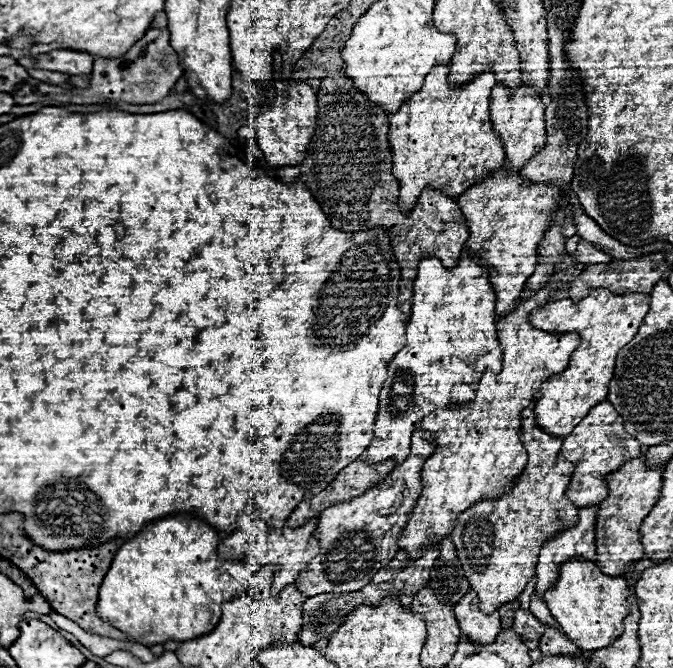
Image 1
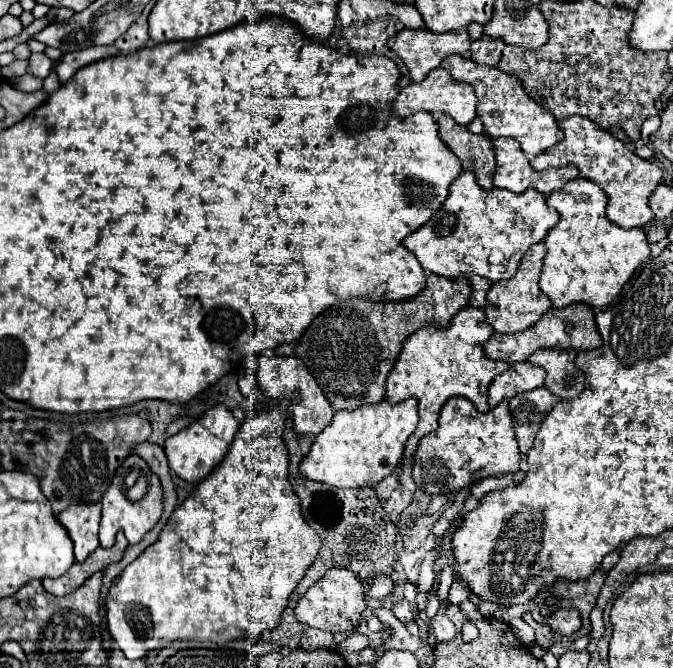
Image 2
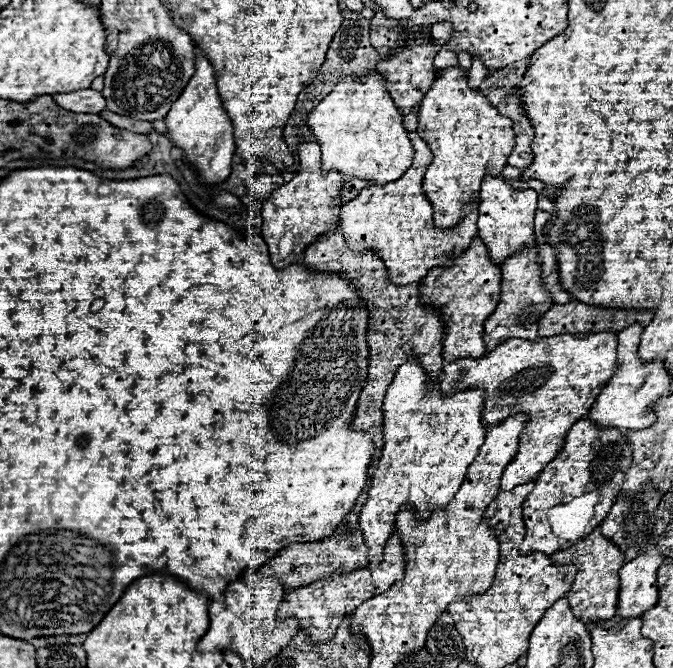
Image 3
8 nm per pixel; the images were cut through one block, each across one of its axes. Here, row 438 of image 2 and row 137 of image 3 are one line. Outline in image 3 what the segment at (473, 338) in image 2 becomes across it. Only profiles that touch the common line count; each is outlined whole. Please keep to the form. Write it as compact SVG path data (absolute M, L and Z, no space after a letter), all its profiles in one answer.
M408 134L414 146L414 162L406 174L386 186L370 186L360 192L352 202L340 208L340 232L348 242L348 248L356 254L364 250L374 250L386 266L388 282L396 286L408 286L420 282L436 266L452 266L450 258L458 258L478 236L476 210L478 204L466 206L464 220L452 230L432 228L432 206L422 194L422 178L432 160L428 144L416 134Z

